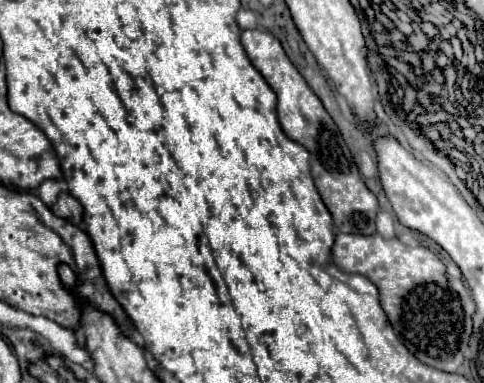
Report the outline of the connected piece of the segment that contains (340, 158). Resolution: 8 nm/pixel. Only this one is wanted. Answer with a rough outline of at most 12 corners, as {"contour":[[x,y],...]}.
{"contour":[[260,29],[242,31],[252,65],[278,95],[284,133],[310,153],[340,233],[376,233],[364,185],[318,95]]}

